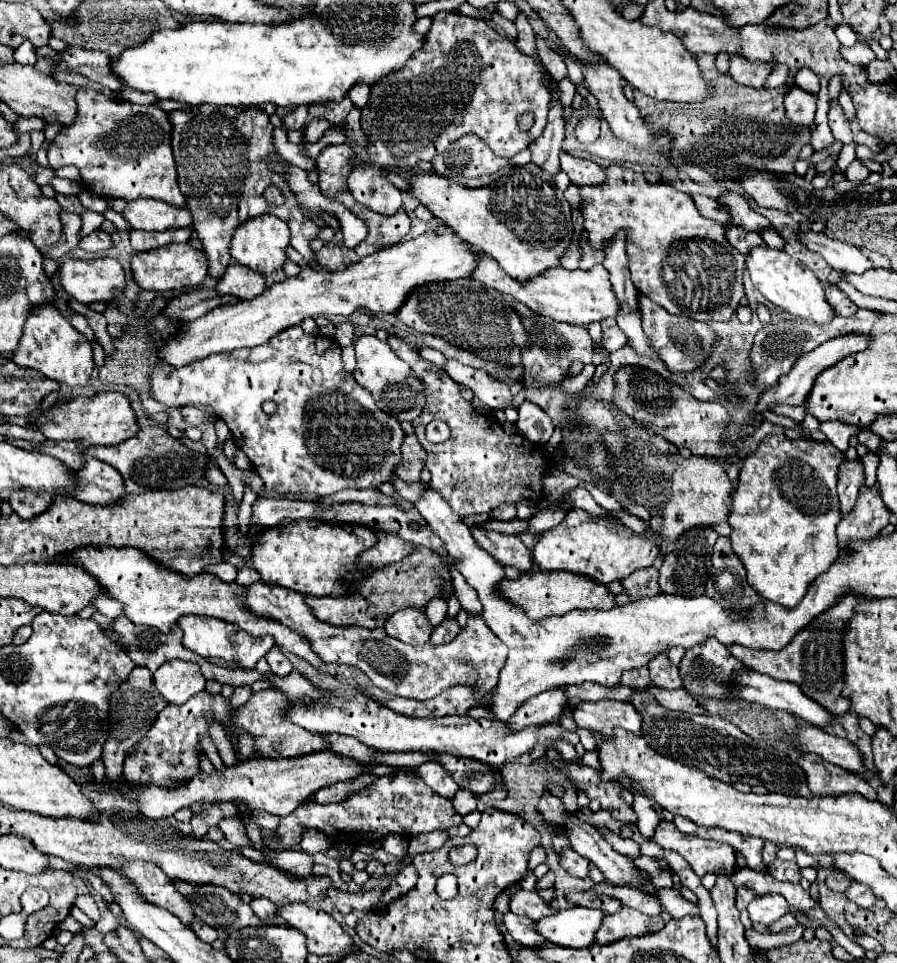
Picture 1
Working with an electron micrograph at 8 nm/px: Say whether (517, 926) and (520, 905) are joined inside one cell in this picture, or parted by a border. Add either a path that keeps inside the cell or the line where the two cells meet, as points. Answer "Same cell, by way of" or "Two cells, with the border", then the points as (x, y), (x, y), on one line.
Two cells, with the border (510, 912), (513, 912), (515, 915), (521, 917), (529, 918), (530, 920), (533, 920), (536, 924)

